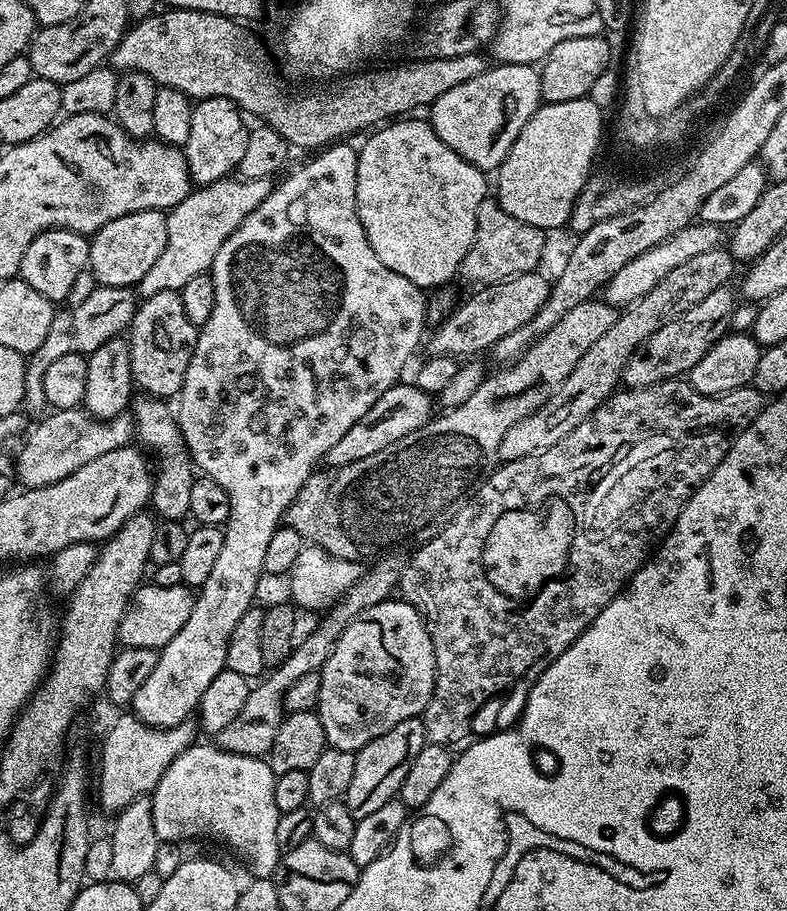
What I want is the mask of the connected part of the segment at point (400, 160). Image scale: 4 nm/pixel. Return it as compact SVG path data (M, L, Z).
M400 118L395 122L388 122L377 127L371 133L373 136L364 145L359 145L356 154L358 158L356 209L358 210L358 218L362 222L362 230L366 230L366 238L370 242L374 254L378 254L382 266L394 270L394 274L402 274L402 278L410 278L410 282L414 282L421 290L429 290L428 288L436 288L439 284L446 283L451 276L455 277L459 273L462 258L466 258L466 254L472 248L474 230L478 222L478 206L482 206L482 202L489 195L490 180L482 169L476 168L470 162L466 162L466 158L454 154L454 150L450 150L450 146L446 146L446 142L442 142L442 138L438 138L438 134L434 134L431 123L427 119L410 119L412 118Z

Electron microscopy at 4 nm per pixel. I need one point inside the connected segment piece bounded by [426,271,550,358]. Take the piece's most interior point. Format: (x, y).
(495, 310)

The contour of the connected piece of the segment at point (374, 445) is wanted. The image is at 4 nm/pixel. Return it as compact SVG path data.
M397 382L390 390L386 390L386 394L382 394L382 398L378 398L378 402L374 402L374 406L370 406L370 410L366 410L366 414L362 414L362 418L358 418L350 430L346 430L341 441L330 448L323 458L323 463L329 464L329 469L345 468L350 462L362 462L362 458L378 454L378 450L398 442L398 438L406 438L406 434L418 430L433 419L433 397L416 387L415 383L404 383Z

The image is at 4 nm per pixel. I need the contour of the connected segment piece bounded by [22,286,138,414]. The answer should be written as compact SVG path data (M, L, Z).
M97 286L94 294L90 294L90 298L71 306L61 307L57 311L56 317L50 322L50 330L46 333L42 346L38 346L38 350L34 350L27 357L23 411L28 414L40 411L43 413L48 408L46 390L42 390L42 378L46 378L46 369L57 358L62 358L65 354L87 356L89 352L98 350L98 346L127 333L132 326L132 319L137 307L137 293L132 288L119 288L118 286L109 288Z

